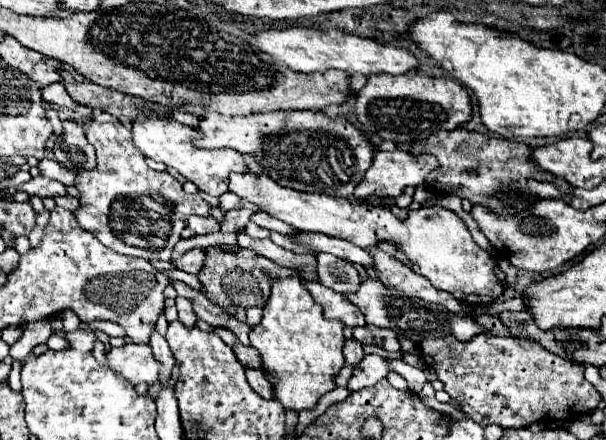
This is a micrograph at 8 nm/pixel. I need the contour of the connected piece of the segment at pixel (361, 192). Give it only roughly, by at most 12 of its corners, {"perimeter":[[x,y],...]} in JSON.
{"perimeter":[[374,154],[354,196],[396,198],[438,168],[432,154]]}

